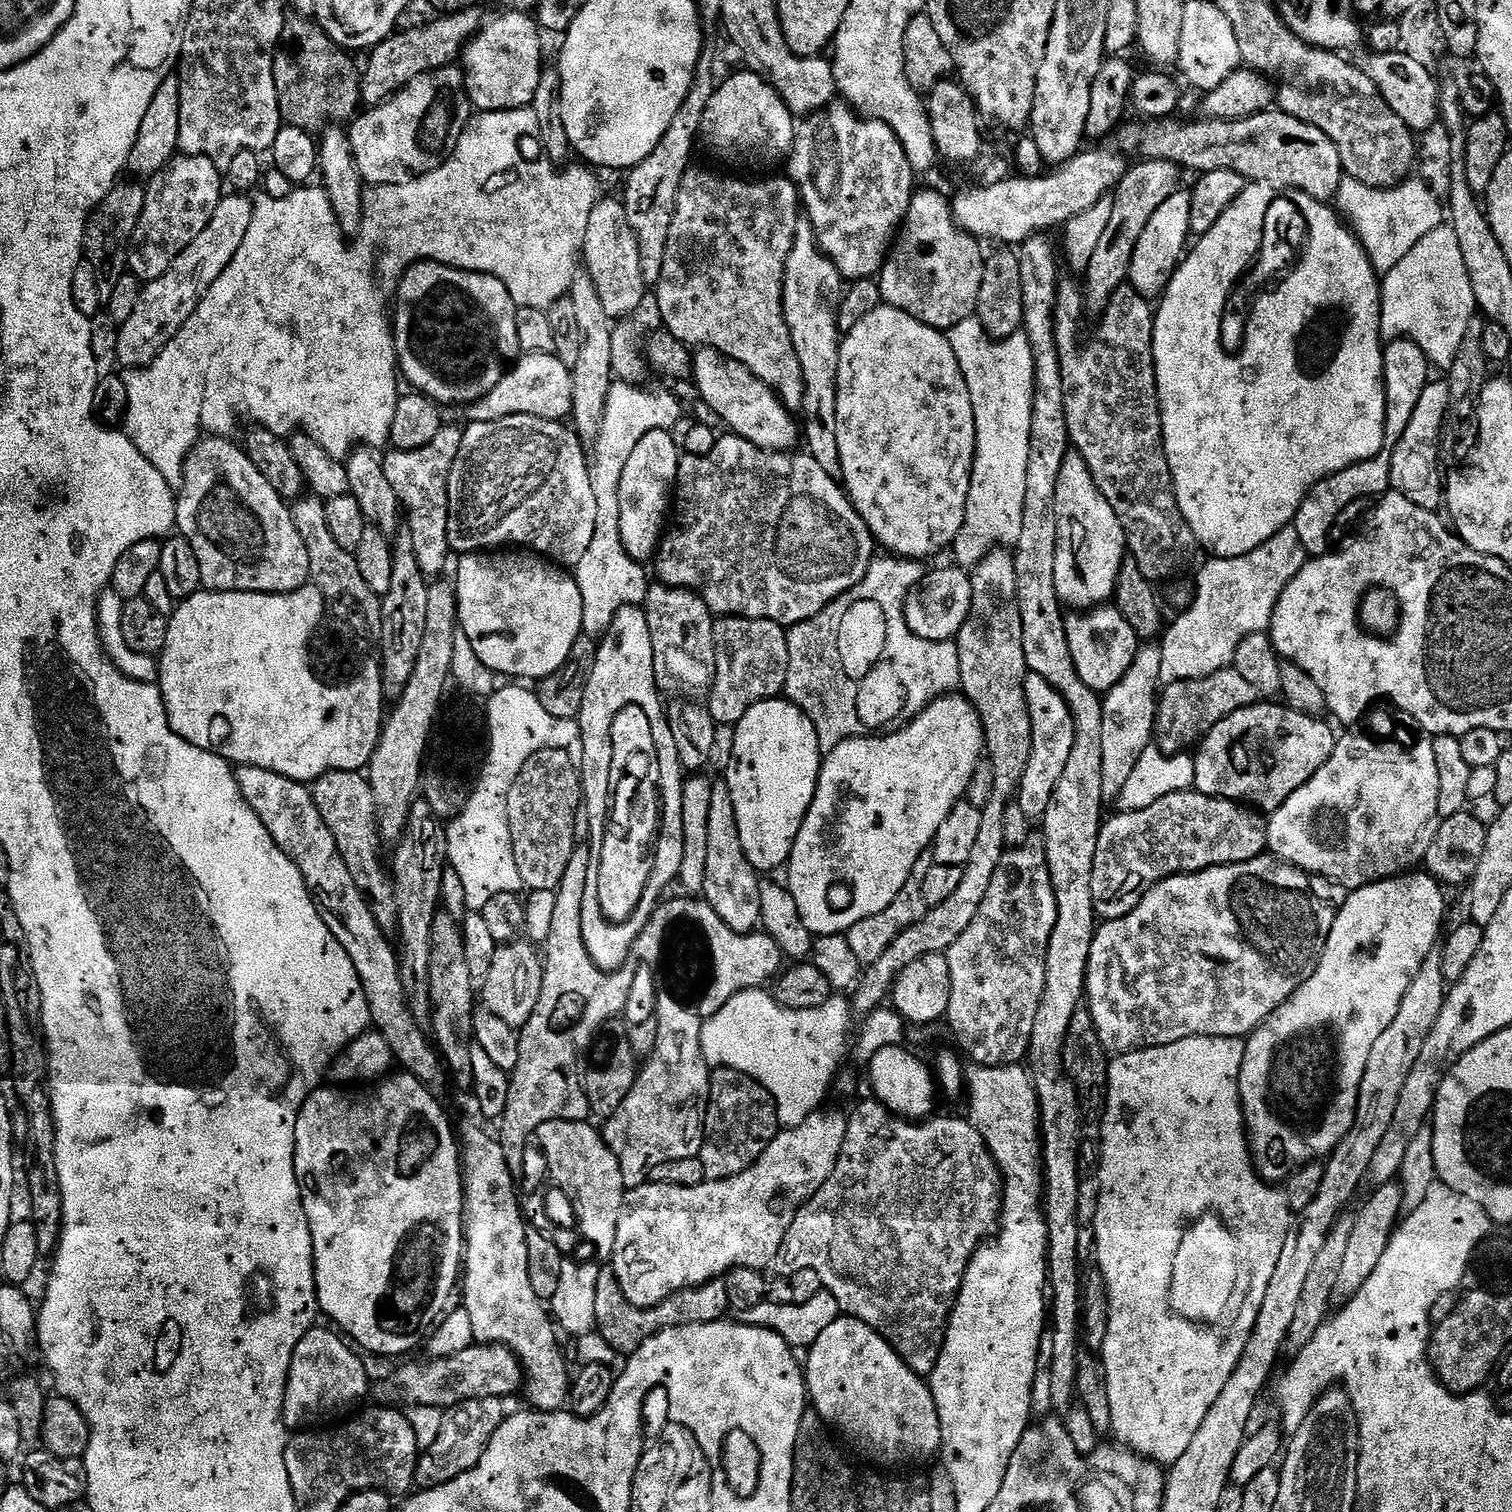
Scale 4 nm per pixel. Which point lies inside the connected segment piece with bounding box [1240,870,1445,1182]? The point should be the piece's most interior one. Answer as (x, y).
(1302, 1068)

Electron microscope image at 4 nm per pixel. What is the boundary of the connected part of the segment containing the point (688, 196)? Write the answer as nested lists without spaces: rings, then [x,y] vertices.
[[[689,167],[680,183],[676,209],[674,210],[674,222],[670,226],[670,238],[666,242],[666,262],[662,266],[660,280],[654,286],[656,308],[660,311],[661,318],[664,319],[663,327],[684,344],[716,348],[729,360],[742,362],[742,366],[750,369],[763,384],[772,387],[773,392],[784,401],[785,408],[789,410],[799,409],[804,403],[802,366],[798,362],[798,354],[794,350],[790,330],[784,321],[784,267],[792,244],[796,241],[796,225],[801,223],[802,220],[802,201],[799,191],[787,175],[772,176],[769,180],[735,180],[732,176],[719,176],[716,172],[707,172],[704,168],[696,167]]]

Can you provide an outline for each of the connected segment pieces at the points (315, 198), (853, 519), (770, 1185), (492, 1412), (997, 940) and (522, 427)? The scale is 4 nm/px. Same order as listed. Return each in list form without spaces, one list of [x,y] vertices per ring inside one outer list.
[[[532,107],[519,108],[518,110],[506,110],[505,112],[476,112],[472,119],[468,121],[468,125],[462,130],[462,134],[458,138],[458,142],[451,149],[450,155],[445,158],[438,168],[430,170],[430,174],[422,174],[418,178],[414,178],[410,182],[402,182],[401,184],[378,184],[369,187],[364,194],[364,221],[360,223],[360,230],[355,237],[356,245],[351,248],[347,244],[346,234],[340,228],[340,223],[336,221],[336,215],[332,209],[332,203],[328,197],[328,193],[324,191],[323,187],[311,186],[297,187],[287,198],[270,198],[263,194],[257,195],[254,200],[254,218],[250,218],[250,230],[246,230],[246,238],[242,238],[242,246],[238,246],[238,254],[234,254],[234,258],[230,262],[230,266],[226,266],[226,270],[222,270],[222,274],[218,274],[218,278],[212,285],[204,292],[204,295],[196,301],[196,309],[194,314],[190,314],[190,318],[182,326],[182,330],[178,330],[178,334],[172,338],[172,341],[163,348],[149,364],[145,364],[142,368],[129,371],[127,373],[124,385],[126,386],[126,394],[128,395],[128,413],[124,415],[122,421],[123,431],[130,438],[130,442],[134,442],[134,446],[138,446],[138,450],[142,450],[142,454],[150,461],[155,468],[160,471],[162,478],[166,478],[166,482],[170,485],[176,486],[183,481],[184,478],[184,463],[188,461],[188,455],[191,454],[193,448],[200,443],[202,433],[208,436],[218,436],[221,438],[231,437],[232,431],[236,428],[236,419],[239,416],[249,416],[253,421],[253,425],[261,428],[270,429],[275,436],[283,436],[285,438],[291,437],[297,431],[296,428],[301,424],[303,431],[314,438],[314,442],[318,442],[318,446],[322,446],[322,450],[326,450],[331,456],[337,458],[344,458],[349,455],[357,446],[364,445],[373,450],[380,450],[383,444],[389,443],[388,435],[390,434],[390,426],[394,422],[394,410],[396,409],[396,402],[398,399],[398,391],[396,392],[396,376],[398,380],[398,361],[396,358],[396,342],[394,339],[394,328],[390,323],[390,296],[384,293],[384,288],[380,285],[380,280],[376,277],[376,259],[380,256],[380,276],[386,283],[395,285],[400,277],[412,267],[413,264],[420,263],[421,260],[432,260],[435,264],[445,264],[451,268],[462,272],[485,272],[488,276],[498,278],[498,282],[502,282],[502,286],[506,286],[506,290],[510,294],[510,298],[516,304],[517,308],[543,308],[547,310],[552,303],[558,302],[559,299],[569,295],[572,279],[578,270],[578,261],[582,256],[582,249],[584,247],[584,239],[586,238],[586,226],[590,222],[590,210],[594,210],[594,206],[602,199],[602,192],[600,192],[600,180],[595,176],[597,173],[591,167],[583,166],[584,168],[568,168],[561,170],[557,165],[553,164],[552,159],[544,152],[544,147],[540,141],[540,131],[538,130],[538,114],[534,114]]]
[[[735,434],[721,435],[714,448],[705,456],[681,455],[676,486],[674,489],[674,511],[670,516],[670,527],[661,539],[658,555],[655,557],[656,572],[659,583],[670,588],[687,588],[699,590],[706,602],[706,606],[717,617],[745,616],[751,620],[773,620],[785,626],[801,624],[818,615],[826,605],[841,599],[851,588],[860,588],[864,583],[864,575],[874,559],[874,541],[872,531],[858,513],[856,506],[848,498],[847,492],[838,483],[837,477],[831,471],[818,466],[812,459],[805,459],[804,468],[796,464],[792,454],[769,452],[754,446],[749,440],[744,440]]]
[[[817,1110],[806,1118],[806,1122],[777,1132],[775,1138],[770,1142],[770,1146],[766,1146],[766,1150],[761,1156],[742,1174],[731,1176],[729,1180],[710,1180],[689,1188],[686,1186],[646,1182],[637,1188],[627,1189],[622,1202],[622,1214],[618,1214],[618,1234],[614,1238],[614,1250],[610,1257],[610,1267],[622,1286],[622,1294],[626,1294],[628,1301],[639,1308],[652,1308],[655,1304],[661,1304],[661,1302],[666,1298],[670,1298],[676,1292],[681,1292],[687,1288],[696,1288],[700,1284],[705,1284],[711,1280],[721,1279],[727,1276],[734,1268],[759,1268],[764,1270],[767,1269],[767,1264],[768,1267],[775,1265],[776,1255],[780,1252],[782,1242],[786,1238],[786,1230],[790,1230],[794,1218],[800,1213],[800,1208],[804,1203],[807,1200],[811,1200],[812,1195],[830,1178],[848,1133],[848,1116],[845,1113],[824,1111]]]
[[[488,1397],[485,1400],[467,1400],[461,1404],[455,1404],[453,1408],[443,1413],[444,1421],[432,1440],[432,1445],[421,1451],[416,1461],[415,1483],[421,1489],[442,1486],[458,1474],[466,1474],[482,1458],[494,1430],[505,1418],[505,1401],[498,1397]]]
[[[1027,842],[1020,847],[1009,847],[1005,851],[1002,862],[998,862],[998,870],[994,870],[994,878],[990,881],[990,890],[986,890],[986,898],[982,898],[982,906],[978,906],[978,914],[974,914],[974,922],[966,926],[966,931],[962,933],[962,938],[954,942],[946,953],[950,962],[950,1006],[946,1017],[946,1024],[952,1027],[952,1032],[956,1035],[956,1040],[960,1043],[959,1051],[972,1059],[975,1065],[986,1068],[999,1068],[1006,1064],[1020,1064],[1027,1057],[1028,1043],[1034,1030],[1034,1018],[1038,1018],[1038,1006],[1042,1002],[1042,990],[1046,986],[1046,954],[1048,953],[1048,943],[1050,934],[1056,925],[1058,918],[1058,902],[1054,898],[1054,886],[1050,882],[1050,870],[1043,843]]]
[[[507,416],[481,424],[469,423],[467,427],[463,429],[462,446],[458,450],[458,458],[454,462],[448,483],[449,549],[456,554],[467,554],[468,546],[472,546],[472,552],[496,550],[501,546],[523,546],[560,566],[575,566],[582,562],[582,557],[590,547],[590,541],[594,539],[594,522],[598,522],[598,502],[594,502],[594,486],[590,486],[590,460],[589,457],[588,460],[584,457],[585,445],[575,431],[555,420],[539,420],[533,416]]]

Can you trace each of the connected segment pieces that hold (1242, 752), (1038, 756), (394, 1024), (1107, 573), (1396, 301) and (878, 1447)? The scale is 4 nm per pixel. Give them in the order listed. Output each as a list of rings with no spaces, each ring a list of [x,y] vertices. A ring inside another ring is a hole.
[[[1257,702],[1249,708],[1238,710],[1222,718],[1222,722],[1218,722],[1209,730],[1194,752],[1195,791],[1203,796],[1220,796],[1224,800],[1247,802],[1271,814],[1284,805],[1284,800],[1290,798],[1294,790],[1298,790],[1306,782],[1310,782],[1310,778],[1314,778],[1316,771],[1328,761],[1330,754],[1335,750],[1337,733],[1332,733],[1331,726],[1323,724],[1315,715],[1296,712],[1283,703],[1272,703],[1276,702]]]
[[[1029,672],[1024,679],[1024,689],[1026,706],[1030,710],[1032,749],[1030,762],[1026,762],[1026,774],[1022,774],[1018,801],[1026,816],[1042,818],[1052,801],[1054,786],[1058,786],[1058,778],[1062,778],[1062,770],[1066,770],[1070,750],[1074,750],[1074,718],[1062,694],[1058,694],[1058,690],[1054,690],[1054,686],[1050,686],[1042,674]]]
[[[240,766],[235,769],[235,774],[246,802],[258,814],[258,818],[262,818],[277,846],[298,866],[322,922],[326,922],[334,938],[342,942],[346,954],[350,954],[350,962],[354,962],[354,970],[358,970],[358,978],[370,1006],[372,1024],[386,1038],[393,1057],[399,1063],[400,1060],[404,1063],[403,1071],[407,1075],[418,1078],[429,1085],[433,1093],[440,1094],[444,1083],[450,1080],[445,1061],[434,1047],[429,1033],[417,1024],[408,1009],[408,999],[402,990],[397,949],[378,926],[368,899],[360,893],[354,878],[350,878],[350,870],[346,870],[346,862],[342,862],[334,834],[330,834],[311,791],[301,781],[274,774],[270,770]]]
[[[1074,450],[1068,451],[1062,462],[1062,471],[1058,474],[1058,490],[1054,494],[1054,510],[1058,526],[1054,554],[1054,586],[1061,605],[1068,607],[1069,604],[1072,610],[1091,610],[1107,605],[1115,597],[1120,567],[1126,559],[1124,531],[1122,522],[1118,522],[1118,514],[1114,514],[1114,506],[1110,506],[1102,490],[1098,490],[1090,474],[1090,466],[1086,466],[1082,454]]]
[[[1451,223],[1439,224],[1394,270],[1383,273],[1380,289],[1380,334],[1385,341],[1413,340],[1428,355],[1429,365],[1447,370],[1454,366],[1458,346],[1466,338],[1470,322],[1477,315],[1474,286],[1466,274],[1466,258],[1458,246],[1458,234]]]
[[[841,1315],[839,1320],[830,1322],[830,1326],[826,1326],[826,1330],[822,1330],[822,1334],[818,1334],[818,1338],[813,1342],[812,1347],[807,1349],[808,1364],[803,1365],[804,1382],[808,1385],[808,1398],[811,1407],[817,1414],[824,1419],[824,1423],[829,1429],[841,1432],[846,1439],[851,1440],[854,1447],[864,1456],[869,1456],[872,1460],[877,1460],[880,1464],[920,1464],[923,1460],[928,1460],[932,1455],[939,1453],[942,1448],[942,1430],[940,1429],[940,1419],[938,1418],[938,1410],[936,1403],[932,1397],[931,1387],[926,1383],[925,1377],[918,1373],[902,1359],[899,1354],[894,1351],[891,1344],[879,1336],[870,1326],[866,1326],[866,1322],[855,1320],[850,1316]]]

